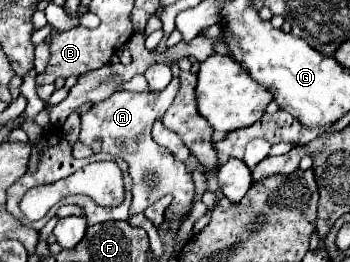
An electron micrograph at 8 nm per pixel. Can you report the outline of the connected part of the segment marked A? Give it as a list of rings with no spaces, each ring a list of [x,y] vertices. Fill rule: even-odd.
[[[172,77],[170,85],[160,93],[132,93],[132,91],[118,91],[110,99],[96,103],[90,111],[82,113],[82,129],[80,141],[88,145],[94,153],[110,153],[122,157],[130,167],[132,177],[132,207],[130,215],[142,213],[148,205],[156,199],[164,197],[166,193],[174,195],[174,209],[178,213],[188,213],[192,207],[194,197],[194,183],[192,175],[186,171],[184,163],[178,161],[166,147],[154,143],[150,129],[156,119],[160,119],[170,103],[178,93],[178,77]]]

